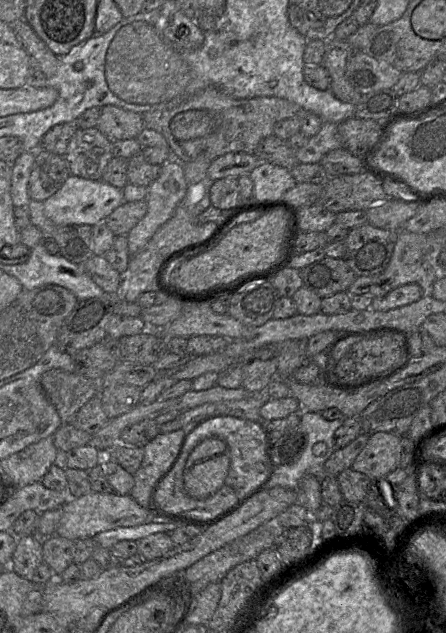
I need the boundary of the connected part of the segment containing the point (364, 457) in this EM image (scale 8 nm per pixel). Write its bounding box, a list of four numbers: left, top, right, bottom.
[351,432,401,479]

